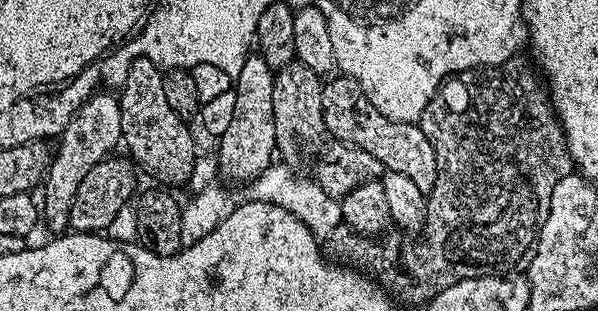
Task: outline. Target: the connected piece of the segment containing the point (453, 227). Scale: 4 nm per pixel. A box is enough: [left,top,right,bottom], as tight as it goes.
[420,56,574,278]

